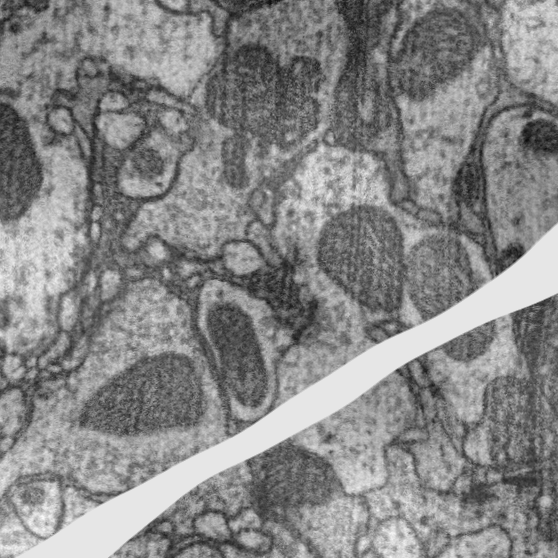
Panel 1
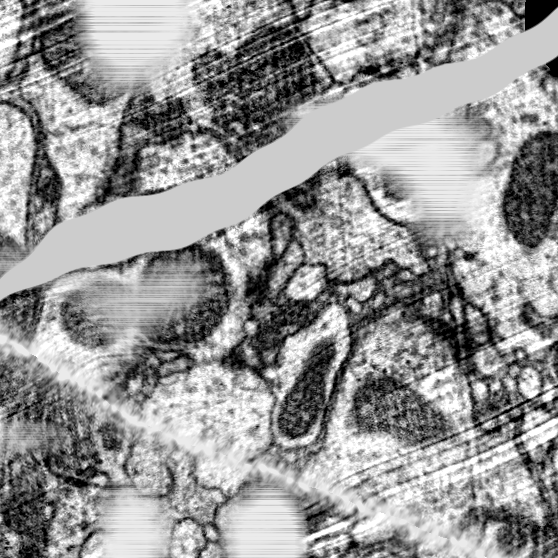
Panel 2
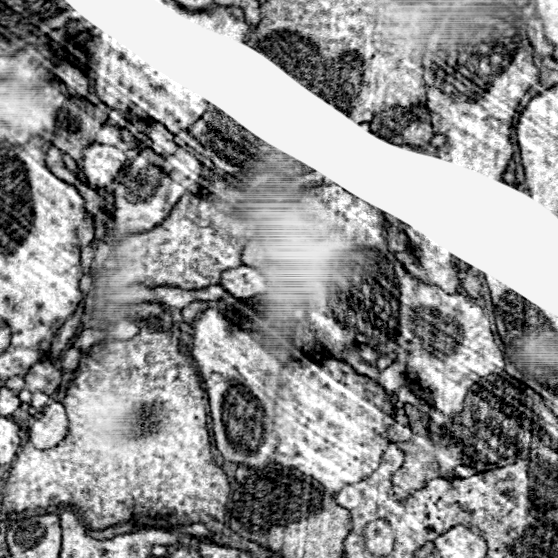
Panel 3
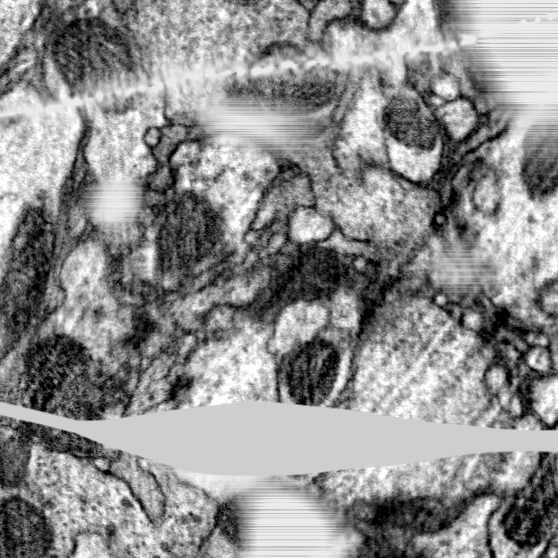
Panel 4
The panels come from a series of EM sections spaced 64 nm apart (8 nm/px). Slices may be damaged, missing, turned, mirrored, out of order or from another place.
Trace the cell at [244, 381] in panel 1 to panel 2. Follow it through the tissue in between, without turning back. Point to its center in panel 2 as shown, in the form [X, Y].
[304, 374]

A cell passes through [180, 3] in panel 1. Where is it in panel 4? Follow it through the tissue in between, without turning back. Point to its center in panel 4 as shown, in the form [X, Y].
[379, 13]

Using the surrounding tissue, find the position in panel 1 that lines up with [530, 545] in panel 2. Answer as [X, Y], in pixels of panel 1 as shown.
[12, 499]

